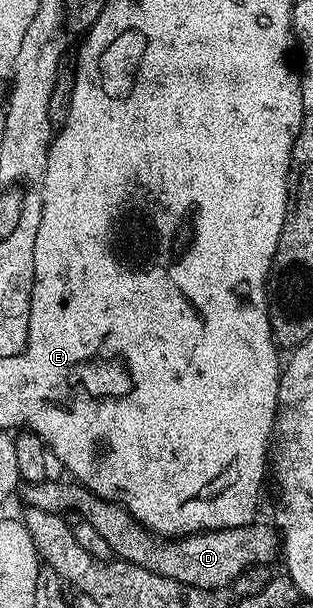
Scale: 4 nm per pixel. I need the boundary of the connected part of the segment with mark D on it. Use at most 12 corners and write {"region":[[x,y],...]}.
{"region":[[20,483],[29,508],[76,511],[118,559],[206,592],[274,565],[281,537],[252,522],[157,536],[84,484]]}

